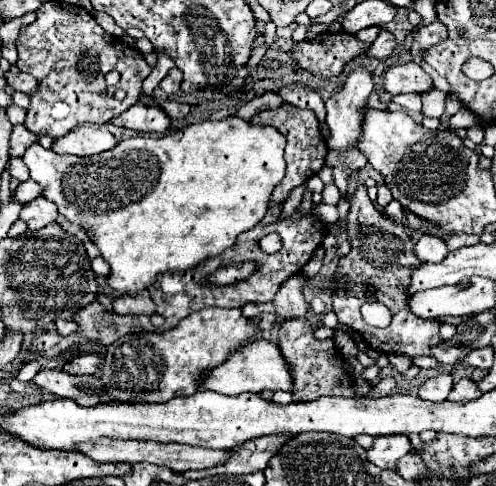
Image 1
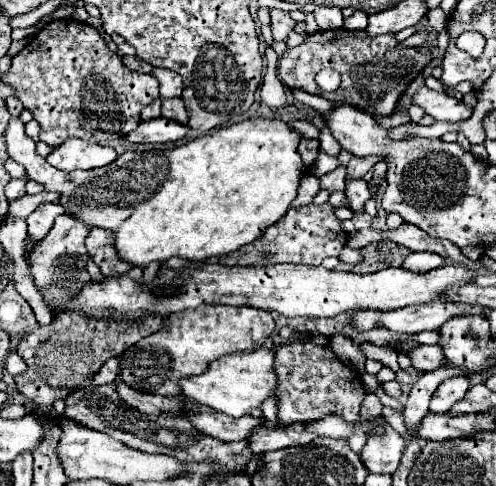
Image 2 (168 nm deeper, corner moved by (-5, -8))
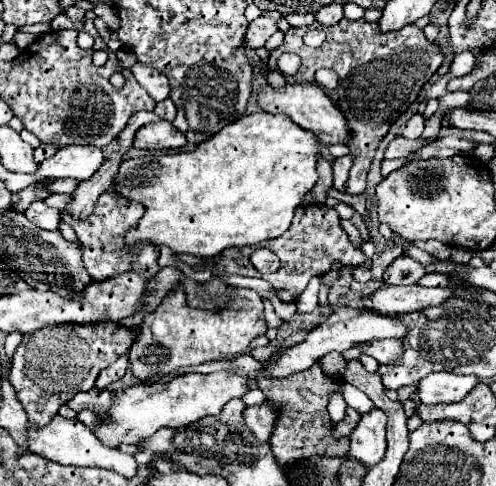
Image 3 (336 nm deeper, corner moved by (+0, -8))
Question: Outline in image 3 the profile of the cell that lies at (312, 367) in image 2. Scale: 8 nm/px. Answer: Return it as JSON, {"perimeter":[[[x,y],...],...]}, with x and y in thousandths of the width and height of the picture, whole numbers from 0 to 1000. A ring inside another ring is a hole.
{"perimeter":[[[643,745],[631,749],[631,757],[615,765],[599,765],[591,774],[579,774],[575,782],[534,782],[534,774],[522,774],[518,782],[522,798],[538,815],[538,823],[558,823],[567,831],[567,864],[558,864],[558,881],[542,905],[546,926],[558,942],[558,955],[567,963],[579,963],[583,955],[599,955],[607,947],[631,942],[631,938],[700,938],[704,934],[704,905],[700,901],[671,901],[671,877],[659,848],[659,827],[671,807],[688,802],[688,782],[671,782],[647,765]]]}

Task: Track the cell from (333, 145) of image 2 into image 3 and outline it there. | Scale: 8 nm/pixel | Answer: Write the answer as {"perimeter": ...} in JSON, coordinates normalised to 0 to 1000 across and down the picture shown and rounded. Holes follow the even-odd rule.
{"perimeter":[[[710,317],[679,325],[675,337],[671,337],[671,358],[675,358],[675,379],[671,387],[679,387],[683,395],[700,395],[700,354],[708,346],[708,333],[712,333]]]}

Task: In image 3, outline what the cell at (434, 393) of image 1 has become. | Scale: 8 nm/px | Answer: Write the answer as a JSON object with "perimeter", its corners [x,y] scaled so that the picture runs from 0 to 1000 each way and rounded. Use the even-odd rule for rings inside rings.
{"perimeter":[[[873,765],[845,786],[841,815],[857,831],[905,831],[933,823],[954,794],[966,790],[962,774],[921,774],[905,765]]]}

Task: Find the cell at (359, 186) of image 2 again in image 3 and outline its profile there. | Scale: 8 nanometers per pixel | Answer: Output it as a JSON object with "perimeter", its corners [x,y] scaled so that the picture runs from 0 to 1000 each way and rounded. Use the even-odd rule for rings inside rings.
{"perimeter":[[[692,37],[675,53],[647,53],[659,66],[659,82],[643,99],[611,91],[615,58],[583,58],[575,86],[554,99],[538,123],[546,144],[558,144],[558,123],[575,107],[607,115],[607,136],[595,156],[579,156],[579,169],[631,169],[631,152],[643,140],[671,140],[683,152],[683,177],[663,189],[675,218],[696,235],[708,284],[700,300],[712,317],[712,342],[704,350],[700,399],[728,399],[740,387],[740,354],[748,329],[784,259],[841,206],[849,181],[893,132],[893,107],[877,86],[865,86],[849,58],[825,49],[800,66],[768,66],[760,45],[700,41]]]}

